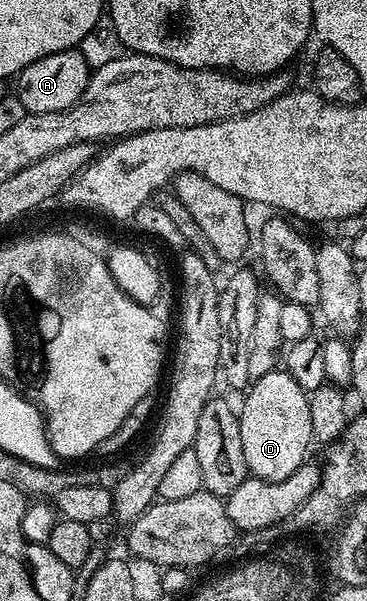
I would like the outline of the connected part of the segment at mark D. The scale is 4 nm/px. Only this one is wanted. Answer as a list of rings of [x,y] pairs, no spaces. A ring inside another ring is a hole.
[[[276,369],[254,380],[244,396],[243,407],[239,409],[239,428],[241,429],[241,445],[244,446],[245,461],[248,472],[256,479],[281,481],[293,472],[308,458],[307,451],[313,445],[311,429],[311,413],[308,394],[297,385],[293,377],[285,369]]]

